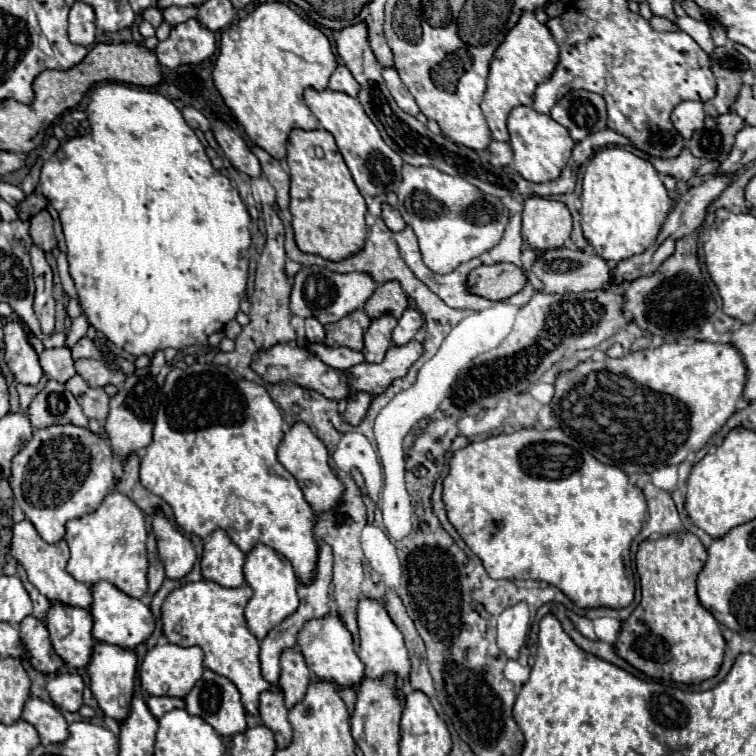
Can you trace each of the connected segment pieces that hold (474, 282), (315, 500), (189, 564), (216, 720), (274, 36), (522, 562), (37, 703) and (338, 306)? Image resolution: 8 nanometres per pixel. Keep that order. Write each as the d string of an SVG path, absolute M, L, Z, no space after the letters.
M491 264L479 266L469 272L467 290L487 300L507 300L517 294L527 282L527 276L515 264Z
M297 422L295 426L291 426L291 430L285 434L281 446L279 446L279 462L293 474L293 478L297 480L297 484L301 486L305 500L311 504L311 508L321 514L321 512L331 512L333 508L341 506L343 500L343 484L337 480L337 476L333 474L331 466L329 466L329 454L325 444L313 434L313 430L309 426L305 426L303 422Z
M161 514L153 516L153 532L157 536L157 550L165 564L167 578L181 580L183 576L187 576L197 562L197 552L191 540L177 532Z
M205 670L203 676L201 676L201 680L187 694L187 698L185 698L185 710L189 714L193 714L193 716L203 718L221 736L229 736L231 738L237 732L245 732L245 728L247 728L247 720L245 720L247 714L245 714L245 708L241 704L239 690L235 688L235 684L231 680L227 680L225 676L219 676L219 674L211 672L211 670Z
M265 2L245 20L223 30L215 62L215 88L243 124L251 142L275 160L285 160L289 132L293 128L315 130L319 126L301 98L305 88L325 90L335 66L331 44L319 28L299 18L283 2Z
M553 416L553 428L541 430L541 428L525 428L525 430L517 430L513 434L497 434L497 436L489 436L481 442L471 442L469 446L457 450L449 462L449 474L443 480L443 502L445 502L445 510L447 510L447 518L449 522L455 526L455 530L459 532L459 536L463 538L463 542L481 558L485 570L489 572L489 576L493 578L509 578L509 580L541 580L547 582L555 588L559 588L575 606L579 608L599 608L599 606L607 606L607 608L625 608L633 602L633 592L635 592L635 582L631 576L631 556L629 556L629 546L633 542L633 538L641 532L647 508L645 508L645 496L643 492L629 484L627 474L617 468L617 466L607 466L601 464L599 460L595 460L589 452L579 452L573 448L573 444L569 442L569 438L559 430L559 424Z
M31 698L25 704L23 718L35 726L41 744L59 744L61 740L69 738L69 724L53 704L47 704L39 698Z
M303 266L293 282L291 290L291 310L301 318L317 318L321 324L331 324L365 306L367 298L373 294L377 284L371 276L351 272L351 274L337 274L329 272L319 266Z

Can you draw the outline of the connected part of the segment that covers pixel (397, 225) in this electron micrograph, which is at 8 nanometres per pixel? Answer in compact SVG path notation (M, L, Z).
M383 202L381 204L381 218L383 218L383 222L387 224L387 228L389 230L393 230L393 232L401 232L407 224L405 224L405 220L401 218L401 214L397 212L397 208L393 208L393 206L389 206L387 202Z

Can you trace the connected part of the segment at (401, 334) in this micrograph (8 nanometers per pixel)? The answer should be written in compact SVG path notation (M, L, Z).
M407 308L403 312L403 316L399 318L399 324L397 328L393 330L393 344L401 346L401 344L407 344L409 340L415 340L417 334L421 332L421 326L423 326L423 318L417 310L411 310Z

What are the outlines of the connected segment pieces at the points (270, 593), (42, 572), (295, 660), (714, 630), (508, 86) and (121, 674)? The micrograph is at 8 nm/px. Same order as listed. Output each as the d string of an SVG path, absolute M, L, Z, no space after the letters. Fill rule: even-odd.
M255 546L247 554L245 562L245 580L253 588L253 598L245 606L245 618L251 628L251 632L263 640L271 628L281 624L287 616L291 616L299 608L299 596L297 596L297 576L293 566L285 556L281 556L277 550L269 546Z
M23 520L13 526L13 538L11 538L11 554L17 558L17 562L25 568L29 582L51 602L61 602L65 606L79 606L89 608L93 604L93 596L87 584L77 582L69 572L65 570L69 562L69 546L65 540L57 544L47 544L35 530L35 526L29 520Z
M285 650L281 654L281 680L279 680L279 686L285 694L285 706L293 708L297 702L301 702L309 684L311 672L301 652Z
M681 532L681 540L675 534L669 534L659 540L643 540L639 544L635 564L637 564L637 572L641 580L643 598L639 606L633 610L633 614L623 622L619 638L615 642L615 652L639 672L657 680L669 678L681 684L699 684L717 674L723 662L725 640L721 636L717 620L713 618L709 610L701 606L697 598L697 590L695 590L695 580L705 560L707 560L707 550L701 544L701 540L691 532Z
M523 12L519 22L507 32L505 40L495 50L495 56L493 56L493 62L491 62L491 68L489 68L487 92L485 92L481 110L487 118L493 140L509 142L509 132L507 132L509 112L515 106L533 104L535 88L541 82L549 80L557 62L559 62L559 46L553 40L549 28L545 24L537 22L533 12Z
M101 642L95 644L91 662L87 666L87 672L89 672L89 678L91 678L91 690L85 686L83 702L87 706L95 708L99 716L101 716L101 712L99 712L99 708L101 708L105 716L115 718L119 724L123 724L125 716L129 716L131 700L135 696L135 670L137 670L137 656L135 656L133 650L125 650L125 648L111 646L111 644L101 644ZM97 704L99 704L99 708L97 708Z

